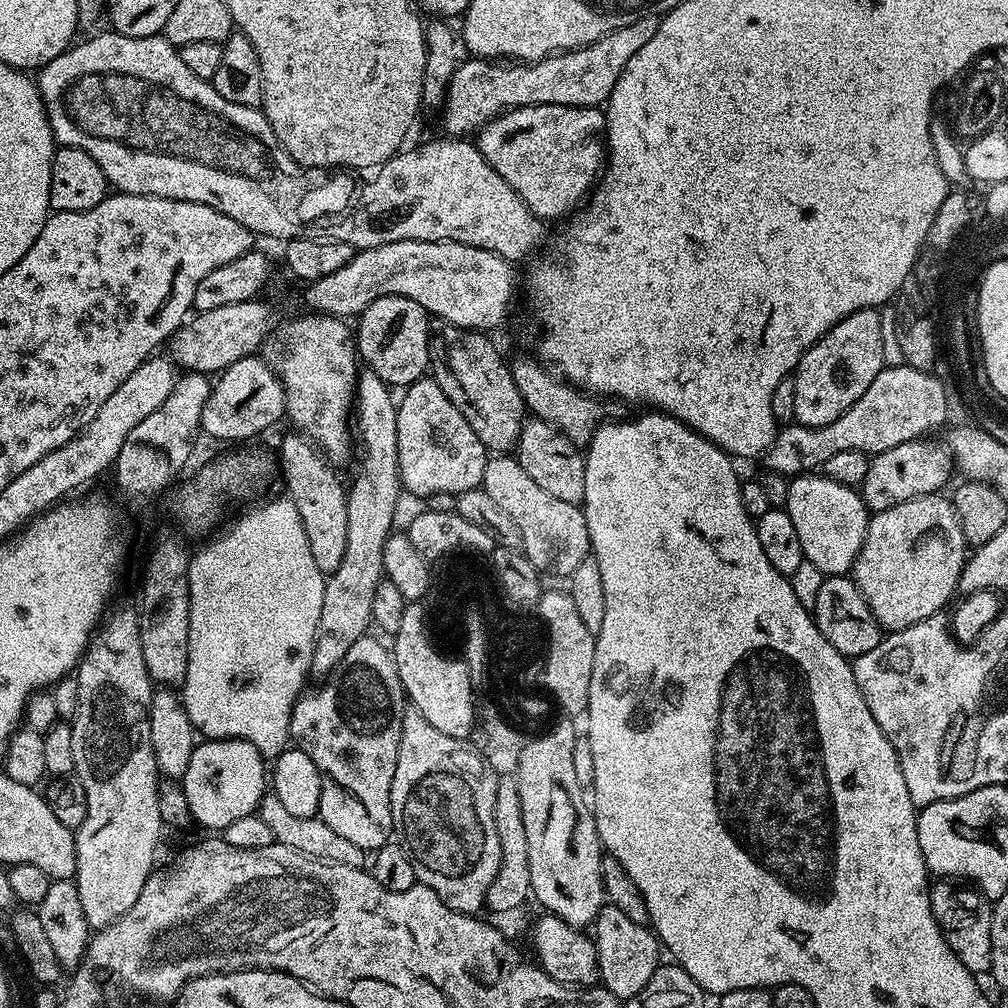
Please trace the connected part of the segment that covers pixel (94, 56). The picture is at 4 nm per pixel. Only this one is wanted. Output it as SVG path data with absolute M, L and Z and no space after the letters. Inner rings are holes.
M107 30L101 36L92 36L89 40L81 39L73 43L58 58L54 58L38 72L38 87L40 97L44 103L44 109L50 122L52 136L57 145L66 148L86 150L98 166L102 166L102 174L108 179L109 185L120 194L138 194L139 196L157 196L158 198L170 198L182 202L198 202L202 206L210 206L226 218L234 218L234 222L242 222L242 226L249 228L257 237L273 236L279 242L297 240L298 238L314 238L314 218L320 228L322 222L330 222L332 216L340 214L338 208L346 204L346 200L354 195L352 188L344 188L340 180L331 180L329 169L306 168L290 158L290 154L278 142L270 122L265 118L260 108L250 106L238 106L234 102L226 102L218 90L209 81L202 78L194 78L194 73L182 62L180 50L161 34L159 36L147 36L146 38L130 38L123 36L115 30Z

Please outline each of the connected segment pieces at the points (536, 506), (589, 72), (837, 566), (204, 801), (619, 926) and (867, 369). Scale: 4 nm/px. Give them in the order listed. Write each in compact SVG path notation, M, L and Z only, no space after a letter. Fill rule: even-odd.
M512 454L489 455L484 471L483 488L490 499L506 514L510 514L514 526L518 526L518 534L522 534L522 551L530 558L530 562L542 574L553 572L556 576L567 578L572 571L590 554L592 543L586 526L584 509L579 504L561 502L554 498L542 486L534 483L530 474L522 470L522 466Z
M643 16L630 26L610 30L581 48L570 48L531 62L509 62L504 58L468 58L457 64L454 78L450 78L442 115L449 137L464 138L480 129L502 112L522 106L578 106L600 108L607 105L626 62L654 38L660 16Z
M823 474L798 476L789 483L786 510L790 514L790 522L794 522L794 530L798 530L798 542L802 542L804 559L809 565L813 564L824 576L843 576L851 573L852 563L862 550L870 519L868 507L857 489L842 486L842 482L831 480Z
M205 739L190 754L190 766L182 783L193 821L204 828L223 830L234 818L251 816L259 809L260 799L266 794L266 760L245 740Z
M605 903L594 921L594 939L596 953L598 954L598 970L600 971L599 983L603 991L617 996L622 1001L628 1001L650 982L650 974L660 967L662 963L662 945L651 927L633 922L626 918L618 906Z
M875 308L858 310L842 318L842 322L835 324L817 344L808 348L794 373L795 423L811 428L830 426L830 422L842 418L842 414L846 414L846 410L850 410L850 406L854 406L854 402L858 402L858 398L862 398L862 394L870 390L870 382L874 382L874 378L878 378L878 374L886 366L884 328L880 325L880 314Z

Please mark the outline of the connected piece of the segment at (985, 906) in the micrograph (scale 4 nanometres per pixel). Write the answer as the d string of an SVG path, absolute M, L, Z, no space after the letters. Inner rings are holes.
M940 878L931 885L930 902L932 913L954 954L958 954L958 962L966 966L973 974L991 973L992 947L990 946L990 922L992 921L992 905L984 897L979 888L956 878Z

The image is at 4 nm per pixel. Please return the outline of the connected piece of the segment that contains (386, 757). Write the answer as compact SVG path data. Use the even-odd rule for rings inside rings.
M365 634L350 646L350 650L346 650L346 658L338 662L336 669L328 673L321 684L324 684L321 688L305 691L296 701L288 734L293 745L310 754L310 762L318 766L324 778L319 819L324 820L334 834L347 838L354 842L354 846L372 854L394 836L390 786L394 782L394 766L398 762L398 742L402 738L402 718L406 707L402 678L398 678L398 666L391 651Z

